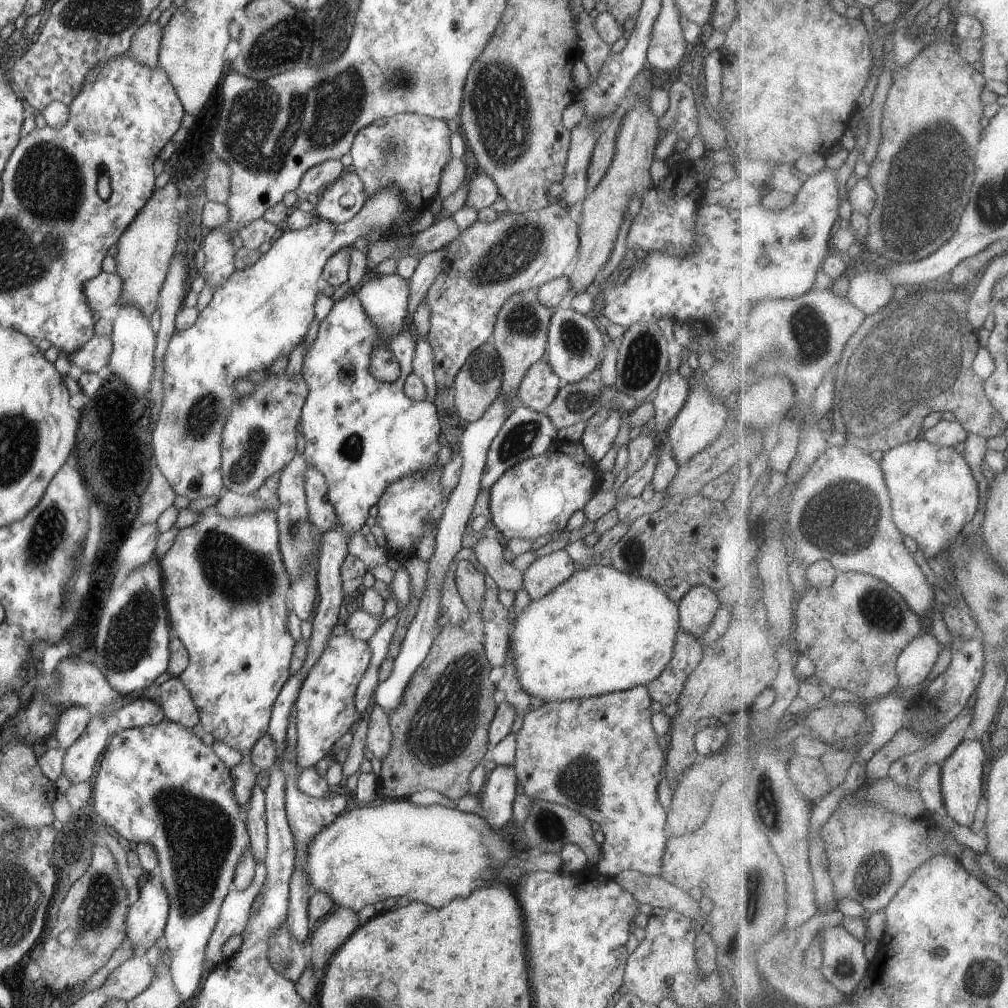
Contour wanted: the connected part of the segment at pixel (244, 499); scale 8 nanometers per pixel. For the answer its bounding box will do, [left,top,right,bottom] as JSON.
[213,473,280,518]

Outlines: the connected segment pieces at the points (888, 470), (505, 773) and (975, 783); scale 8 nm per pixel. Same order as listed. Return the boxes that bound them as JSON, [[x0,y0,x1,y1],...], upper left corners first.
[[882,437,982,552],[480,765,518,829],[943,736,988,826]]

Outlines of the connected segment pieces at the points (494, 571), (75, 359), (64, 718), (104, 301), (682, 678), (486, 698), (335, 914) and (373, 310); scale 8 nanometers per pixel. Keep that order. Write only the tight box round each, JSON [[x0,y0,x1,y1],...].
[[472,537,523,593],[67,335,113,373],[53,705,90,750],[83,271,122,312],[646,630,705,707],[378,561,498,800],[309,906,360,977],[356,272,410,340]]

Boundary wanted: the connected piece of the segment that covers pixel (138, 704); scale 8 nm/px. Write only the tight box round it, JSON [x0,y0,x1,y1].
[113,697,165,732]

